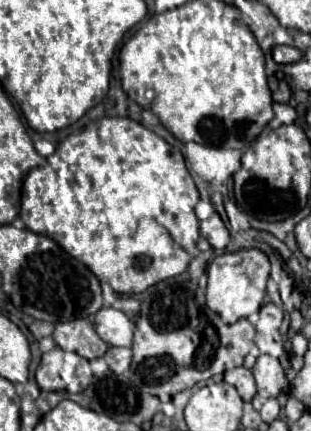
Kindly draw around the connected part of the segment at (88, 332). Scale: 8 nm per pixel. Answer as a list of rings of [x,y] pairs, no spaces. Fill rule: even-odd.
[[[75,318],[55,326],[53,340],[63,351],[77,352],[87,360],[99,358],[105,354],[109,345],[103,342],[87,318]]]

